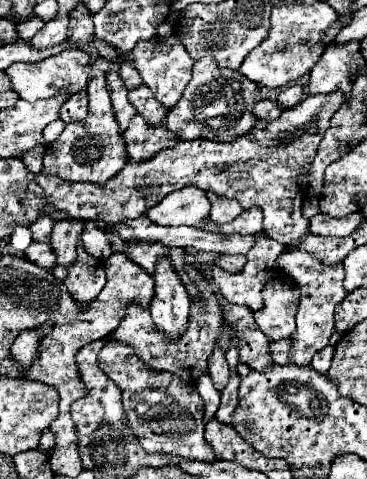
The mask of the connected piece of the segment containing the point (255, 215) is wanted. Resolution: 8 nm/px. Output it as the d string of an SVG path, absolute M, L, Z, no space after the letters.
M251 207L251 209L245 209L237 219L233 219L233 223L215 225L213 221L207 221L203 225L203 229L213 231L213 233L223 233L223 235L233 235L233 233L255 235L255 233L263 231L263 213L261 213L259 207Z

